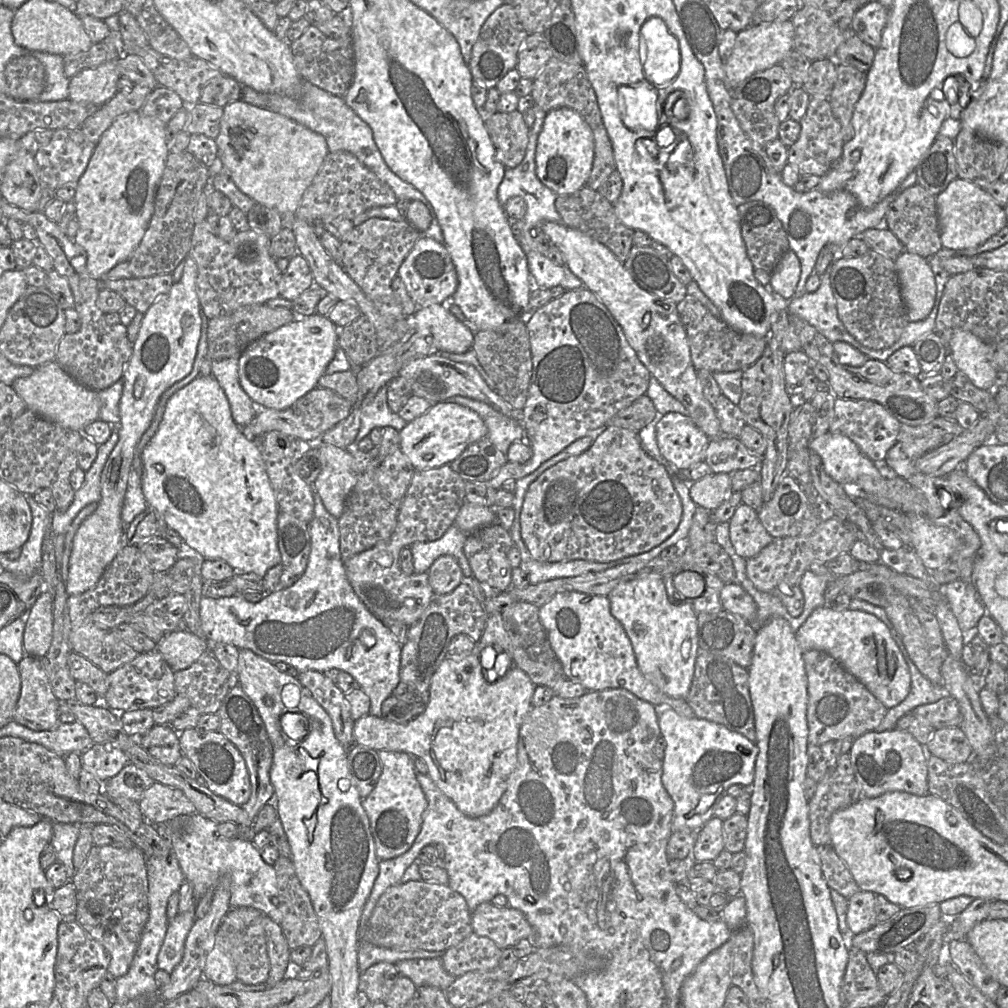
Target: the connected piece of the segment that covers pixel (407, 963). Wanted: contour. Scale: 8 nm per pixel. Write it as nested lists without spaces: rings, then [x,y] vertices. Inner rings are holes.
[[[441,957],[404,960],[395,963],[395,966],[400,975],[412,980],[417,988],[434,986],[444,991],[456,980],[444,969]]]

